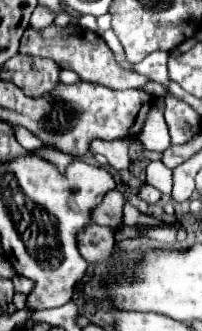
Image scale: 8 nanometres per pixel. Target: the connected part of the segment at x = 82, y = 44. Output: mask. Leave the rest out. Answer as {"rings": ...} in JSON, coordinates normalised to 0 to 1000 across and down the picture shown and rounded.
{"rings":[[[248,73],[218,91],[178,91],[158,79],[129,85],[109,121],[99,121],[99,163],[129,169],[198,169],[198,175],[248,175],[277,181],[277,193],[317,211],[366,211],[416,248],[465,248],[465,254],[505,254],[564,272],[624,272],[624,266],[703,266],[713,254],[733,254],[743,242],[703,224],[614,211],[574,181],[564,181],[564,157],[545,157],[535,133],[485,109],[455,103],[436,91],[406,91],[386,79],[267,79]]]}

